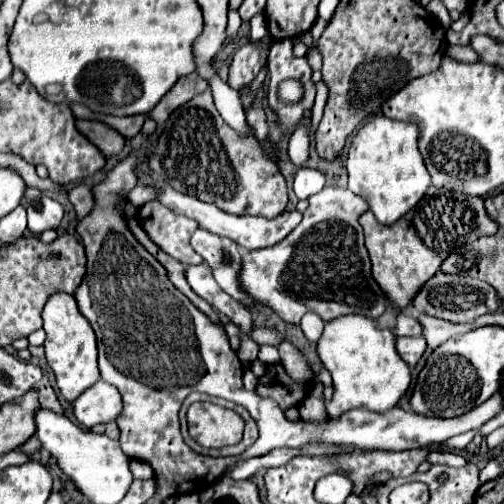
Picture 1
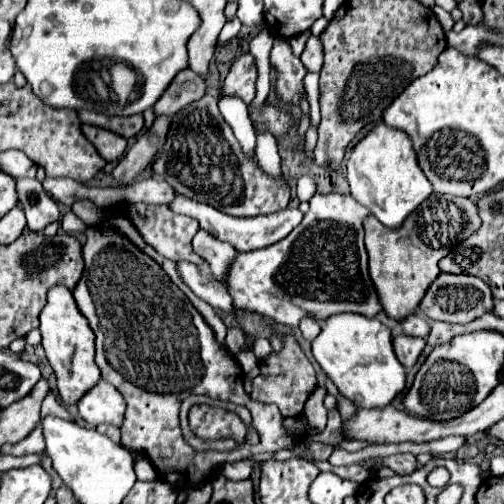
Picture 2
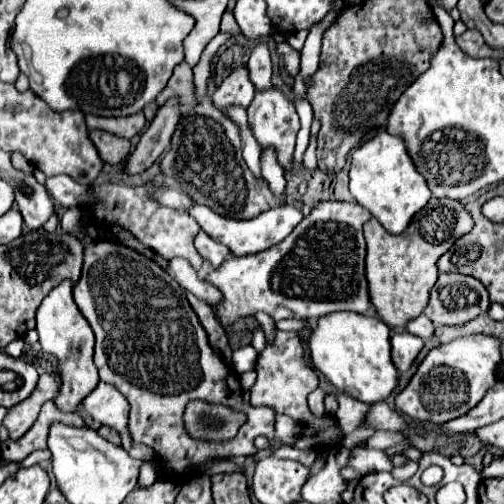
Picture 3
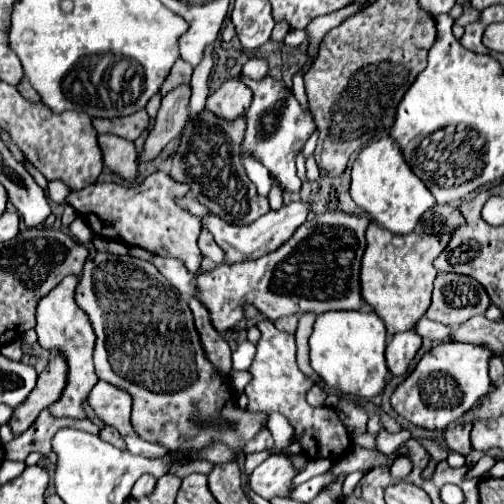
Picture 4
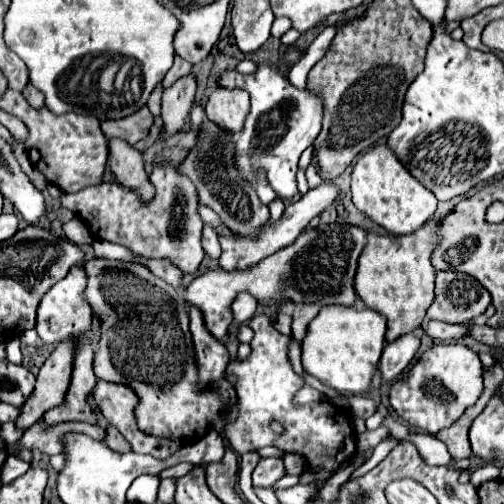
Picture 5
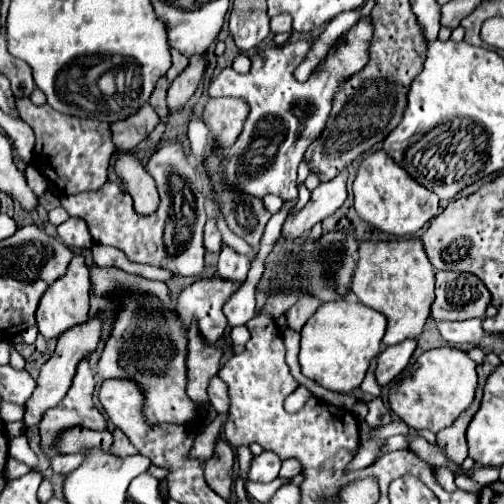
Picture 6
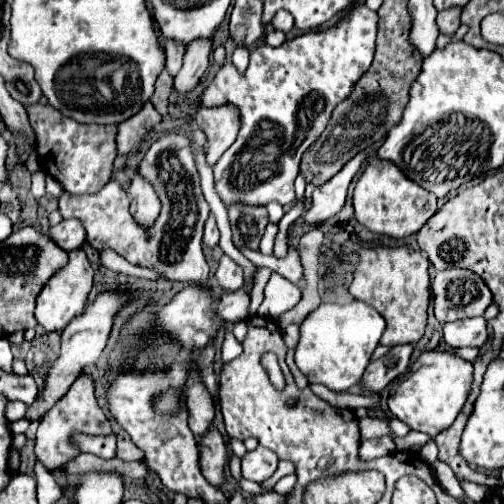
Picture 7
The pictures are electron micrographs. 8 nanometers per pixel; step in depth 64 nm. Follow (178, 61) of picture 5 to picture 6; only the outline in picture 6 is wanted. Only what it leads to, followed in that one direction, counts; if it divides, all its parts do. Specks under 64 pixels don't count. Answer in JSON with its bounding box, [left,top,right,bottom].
[166,48,188,80]

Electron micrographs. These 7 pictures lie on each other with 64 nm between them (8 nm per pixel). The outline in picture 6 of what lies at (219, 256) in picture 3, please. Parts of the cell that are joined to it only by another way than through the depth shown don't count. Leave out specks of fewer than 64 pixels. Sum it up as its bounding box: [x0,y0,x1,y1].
[204,218,222,252]

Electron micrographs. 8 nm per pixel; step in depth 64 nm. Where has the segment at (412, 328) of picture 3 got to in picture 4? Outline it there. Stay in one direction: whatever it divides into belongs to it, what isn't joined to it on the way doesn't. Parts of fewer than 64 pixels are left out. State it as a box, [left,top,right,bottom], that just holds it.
[414,318,452,342]

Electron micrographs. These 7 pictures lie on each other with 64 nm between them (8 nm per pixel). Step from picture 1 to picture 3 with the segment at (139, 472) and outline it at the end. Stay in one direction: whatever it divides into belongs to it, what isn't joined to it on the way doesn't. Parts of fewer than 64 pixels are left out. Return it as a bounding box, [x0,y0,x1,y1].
[138,462,156,488]

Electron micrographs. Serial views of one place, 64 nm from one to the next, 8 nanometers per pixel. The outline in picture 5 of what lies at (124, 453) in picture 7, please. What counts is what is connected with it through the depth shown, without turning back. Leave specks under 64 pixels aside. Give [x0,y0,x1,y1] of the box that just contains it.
[106,426,132,452]

